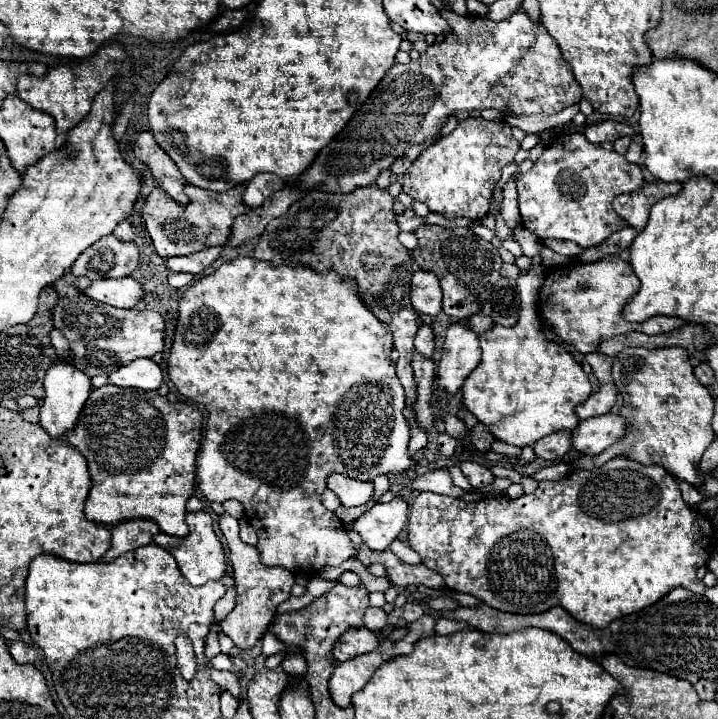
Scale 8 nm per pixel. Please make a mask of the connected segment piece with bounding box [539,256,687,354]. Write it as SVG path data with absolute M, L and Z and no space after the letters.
M607 256L591 264L567 266L561 272L547 272L545 284L539 294L539 308L543 318L553 326L559 338L575 346L581 354L593 352L593 346L597 346L601 338L613 338L631 330L661 334L687 324L685 320L673 316L655 316L645 322L625 322L623 306L633 294L637 294L637 290L639 278L631 270L631 264L623 262L619 256Z

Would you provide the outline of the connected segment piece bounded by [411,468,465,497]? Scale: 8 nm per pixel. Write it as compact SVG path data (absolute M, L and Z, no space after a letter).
M447 468L423 474L423 476L415 476L411 480L411 488L417 492L435 492L435 494L447 494L451 497L459 497L465 493L459 486L455 486L451 482L451 476L447 472Z

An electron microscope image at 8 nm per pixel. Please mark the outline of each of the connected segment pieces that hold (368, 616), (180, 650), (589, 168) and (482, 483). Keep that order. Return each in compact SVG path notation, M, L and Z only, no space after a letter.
M369 608L369 610L365 612L365 626L367 626L369 630L377 632L377 630L383 630L387 624L389 624L389 622L387 622L387 614L383 612L383 608Z
M179 636L175 640L175 648L177 648L177 666L185 680L191 680L195 676L196 658L193 648L191 648L191 640L187 636Z
M583 132L561 134L543 150L533 168L517 178L521 222L541 240L573 240L579 246L591 248L627 224L613 210L613 198L641 186L641 168L627 162L623 154L617 154L613 142L591 144Z
M461 462L459 464L465 478L469 480L469 484L475 488L475 490L483 490L487 484L493 482L493 474L487 466L479 464L479 462Z

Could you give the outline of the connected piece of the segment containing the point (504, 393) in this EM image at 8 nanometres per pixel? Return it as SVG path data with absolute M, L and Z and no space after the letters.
M521 306L521 320L513 328L493 324L479 340L483 354L479 366L463 384L463 404L497 440L533 446L551 432L579 426L575 406L589 398L591 382L563 346L545 338L537 326L537 308Z

